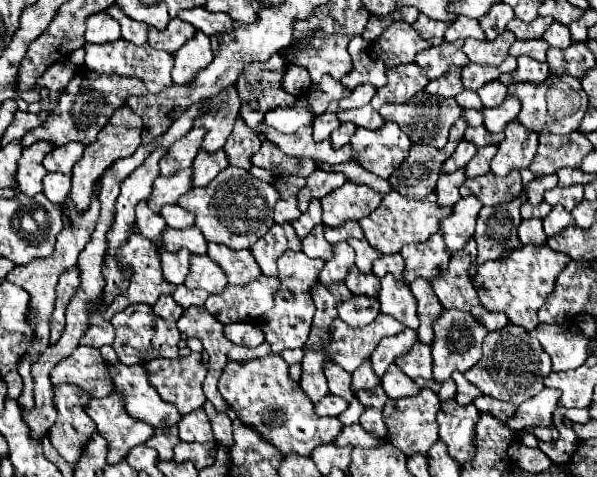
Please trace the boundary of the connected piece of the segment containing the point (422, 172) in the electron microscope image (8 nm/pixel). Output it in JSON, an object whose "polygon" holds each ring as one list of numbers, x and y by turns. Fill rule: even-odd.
{"polygon":[[460,117,450,129,450,141,444,149,434,149,430,145,412,145,408,159,390,175,390,185,402,195,424,197,434,191,442,163,454,153,458,143,464,139,466,121]]}

